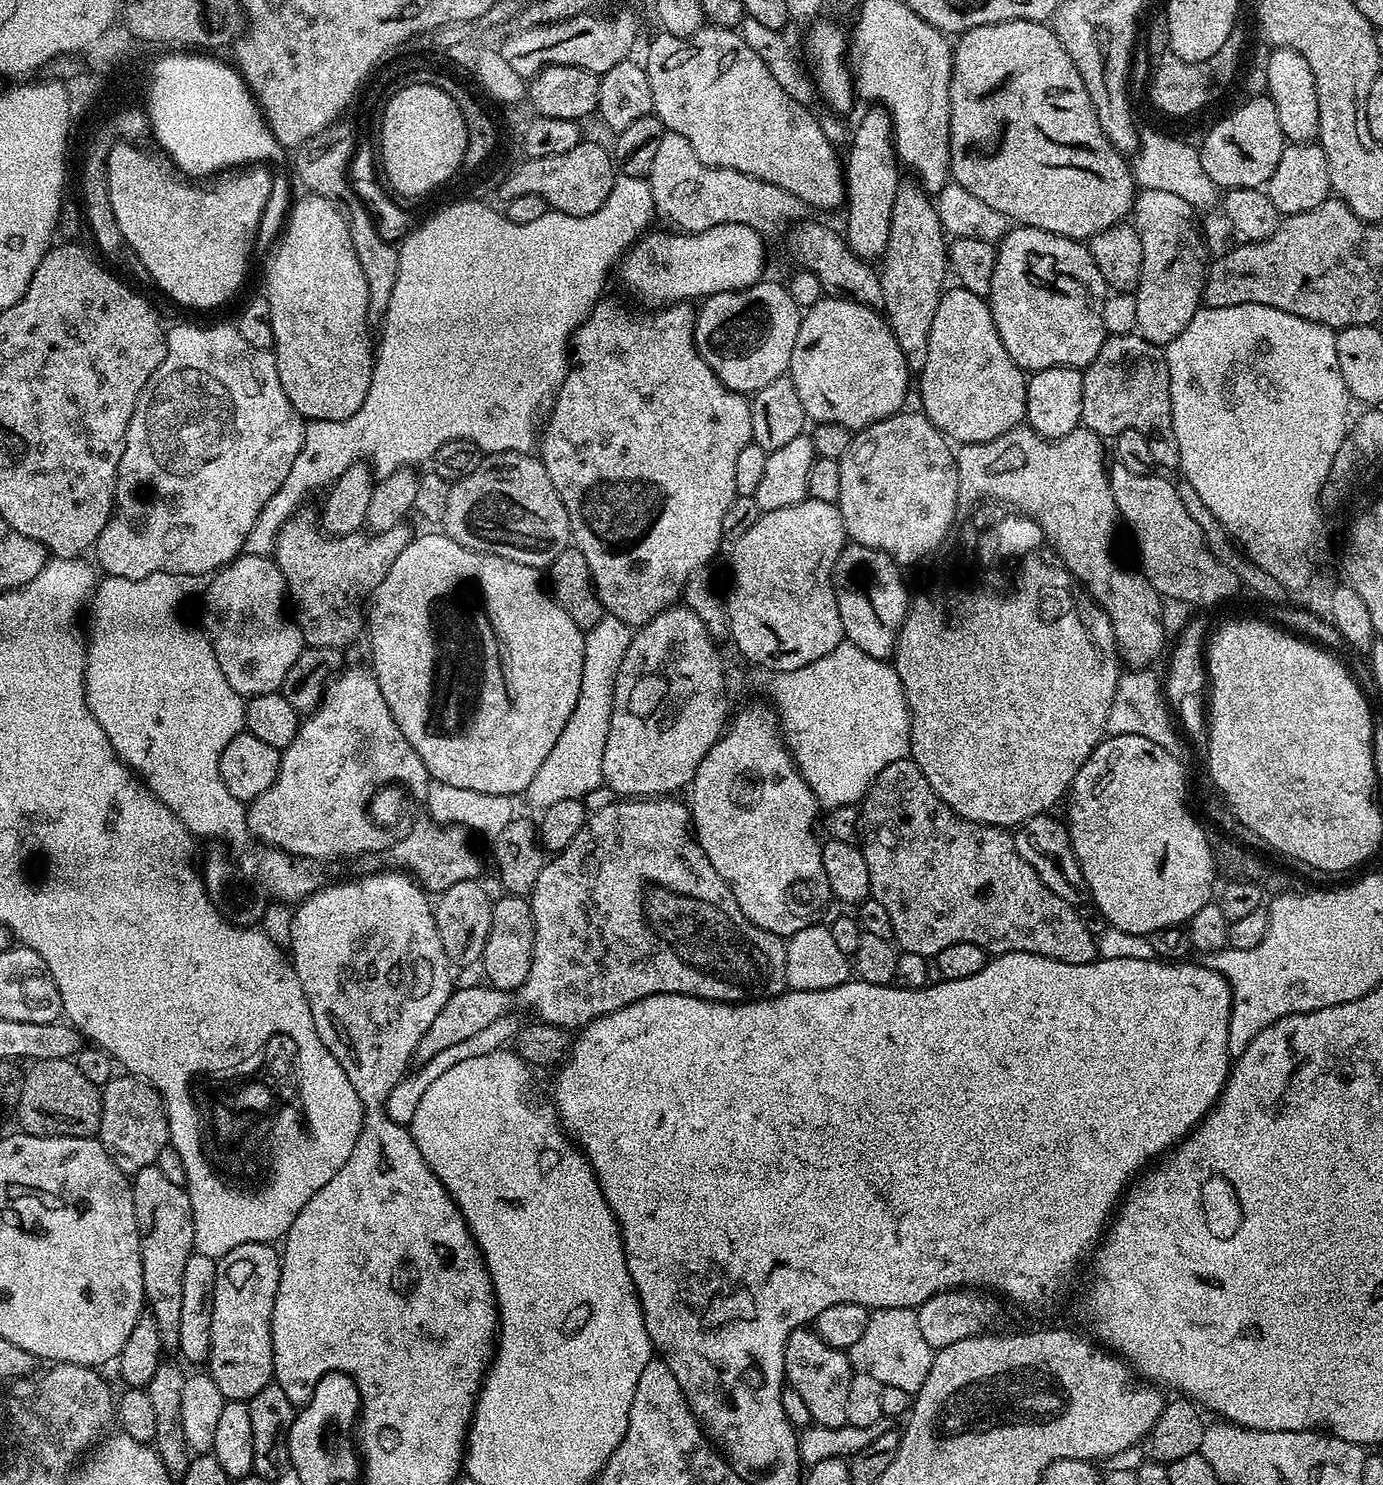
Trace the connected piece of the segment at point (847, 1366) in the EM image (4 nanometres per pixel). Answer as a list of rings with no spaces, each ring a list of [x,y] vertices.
[[[811,1327],[796,1328],[788,1335],[784,1351],[784,1378],[787,1387],[803,1398],[813,1421],[822,1426],[842,1426],[846,1418],[846,1398],[854,1373],[847,1351],[822,1342]]]

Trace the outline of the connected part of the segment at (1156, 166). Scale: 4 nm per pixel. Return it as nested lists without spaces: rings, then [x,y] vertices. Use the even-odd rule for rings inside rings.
[[[1141,129],[1140,144],[1132,160],[1133,179],[1140,188],[1169,191],[1178,198],[1183,198],[1197,211],[1217,207],[1219,193],[1216,184],[1203,169],[1200,152],[1192,152],[1175,144],[1173,135],[1160,134],[1156,130]]]

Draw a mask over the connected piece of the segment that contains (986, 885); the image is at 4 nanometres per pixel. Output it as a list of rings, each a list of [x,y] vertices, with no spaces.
[[[905,758],[898,762],[890,762],[890,766],[886,766],[886,770],[882,770],[882,774],[878,774],[876,781],[868,787],[868,795],[862,801],[863,840],[862,851],[866,858],[866,866],[870,870],[871,899],[886,906],[886,914],[890,914],[892,940],[903,951],[935,958],[942,950],[946,950],[946,946],[954,946],[954,942],[974,942],[974,946],[982,946],[982,950],[992,956],[1001,956],[1007,952],[1025,952],[1067,964],[1089,964],[1091,960],[1097,959],[1096,937],[1090,934],[1090,930],[1086,930],[1086,922],[1082,922],[1077,905],[1058,898],[1054,890],[1045,886],[1038,878],[1034,866],[1030,866],[1030,862],[1026,862],[1026,858],[1018,854],[1013,833],[1006,828],[995,828],[992,824],[970,822],[954,810],[950,810],[950,806],[946,806],[946,802],[942,802],[942,798],[934,794],[930,782],[926,782],[915,760]]]

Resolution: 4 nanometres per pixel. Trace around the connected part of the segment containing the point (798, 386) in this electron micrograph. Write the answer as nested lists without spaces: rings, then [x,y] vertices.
[[[828,294],[817,304],[811,304],[801,315],[787,375],[794,382],[794,390],[798,390],[798,402],[802,402],[802,410],[809,421],[859,430],[894,416],[905,407],[910,369],[898,346],[898,338],[894,338],[892,327],[877,309]]]

